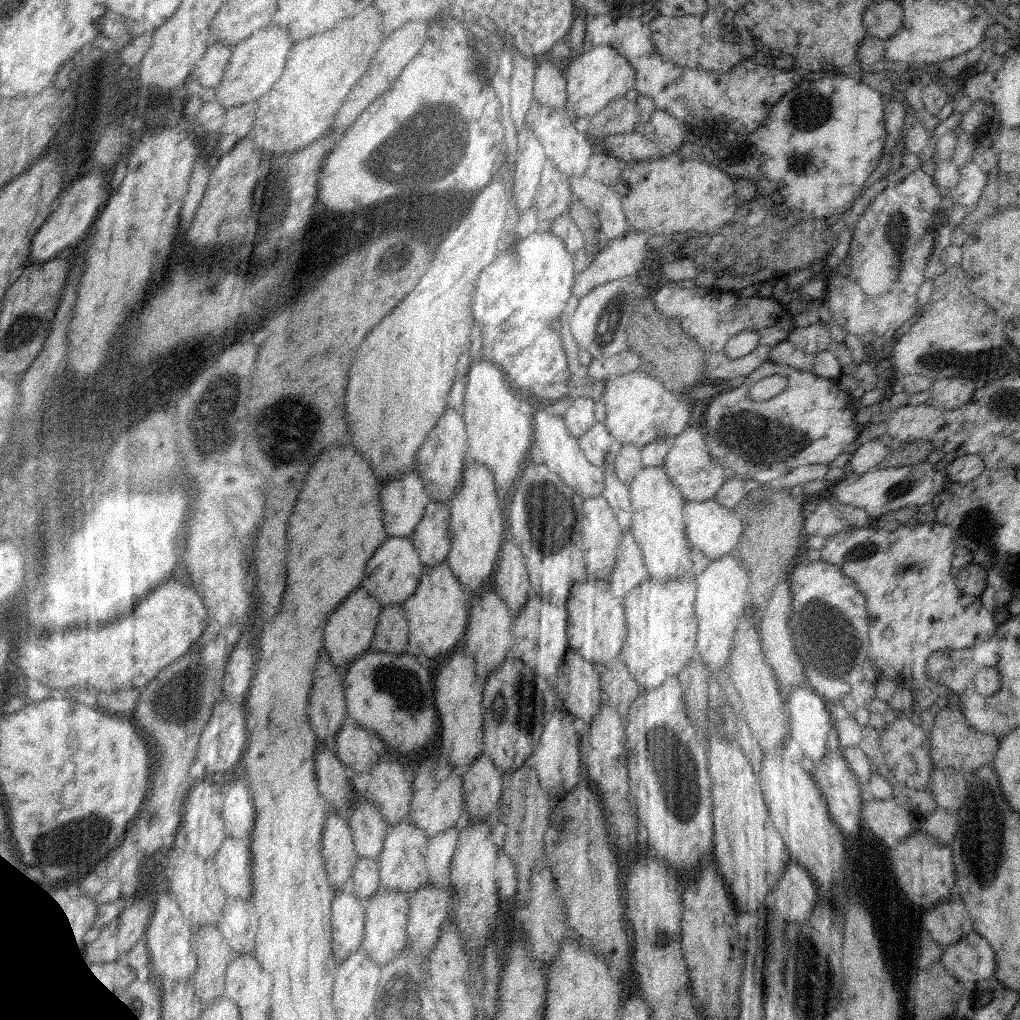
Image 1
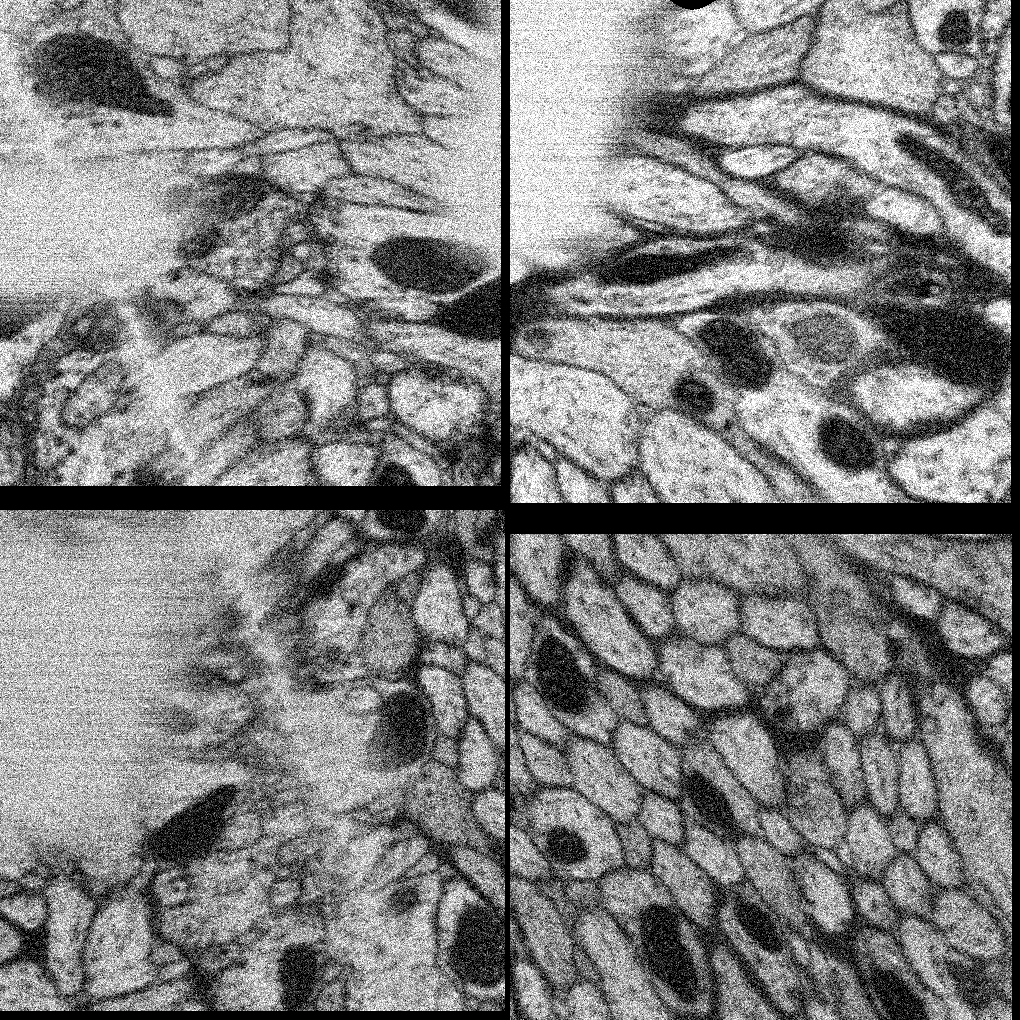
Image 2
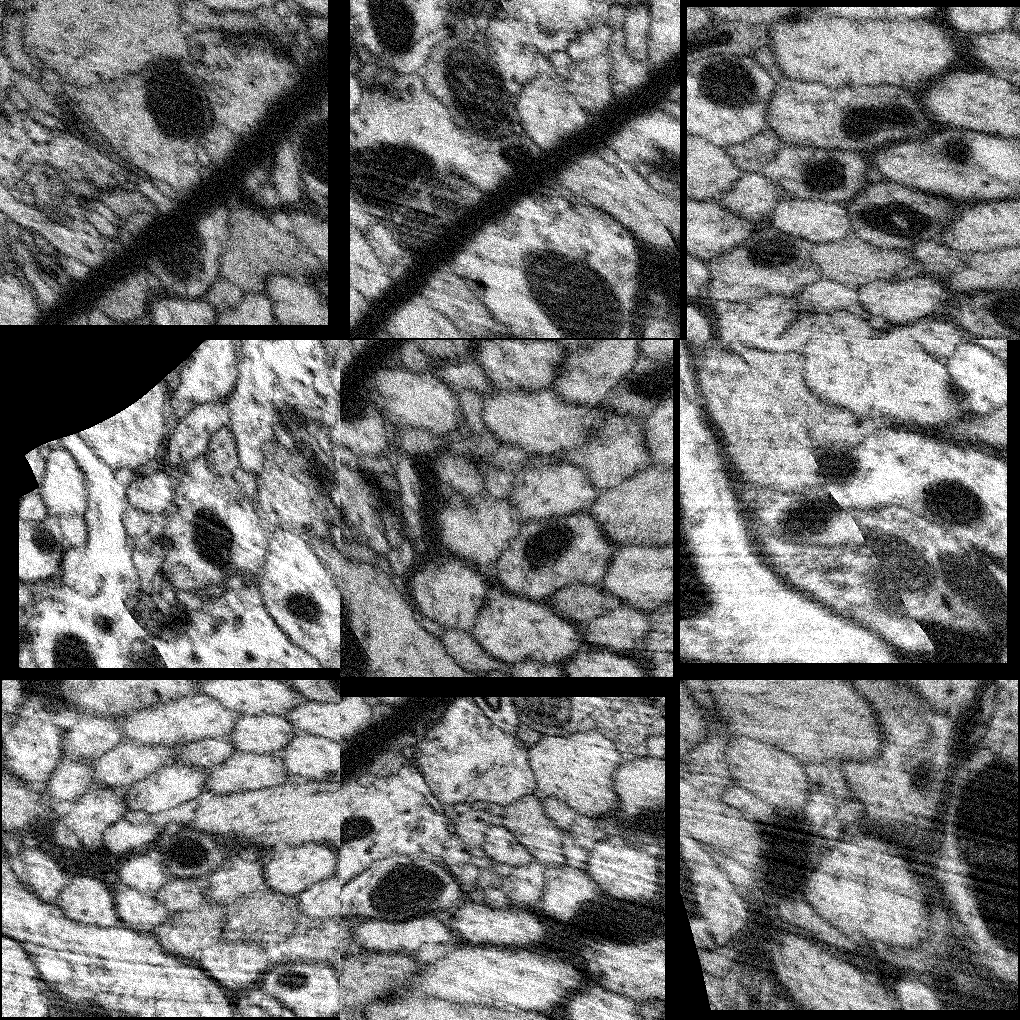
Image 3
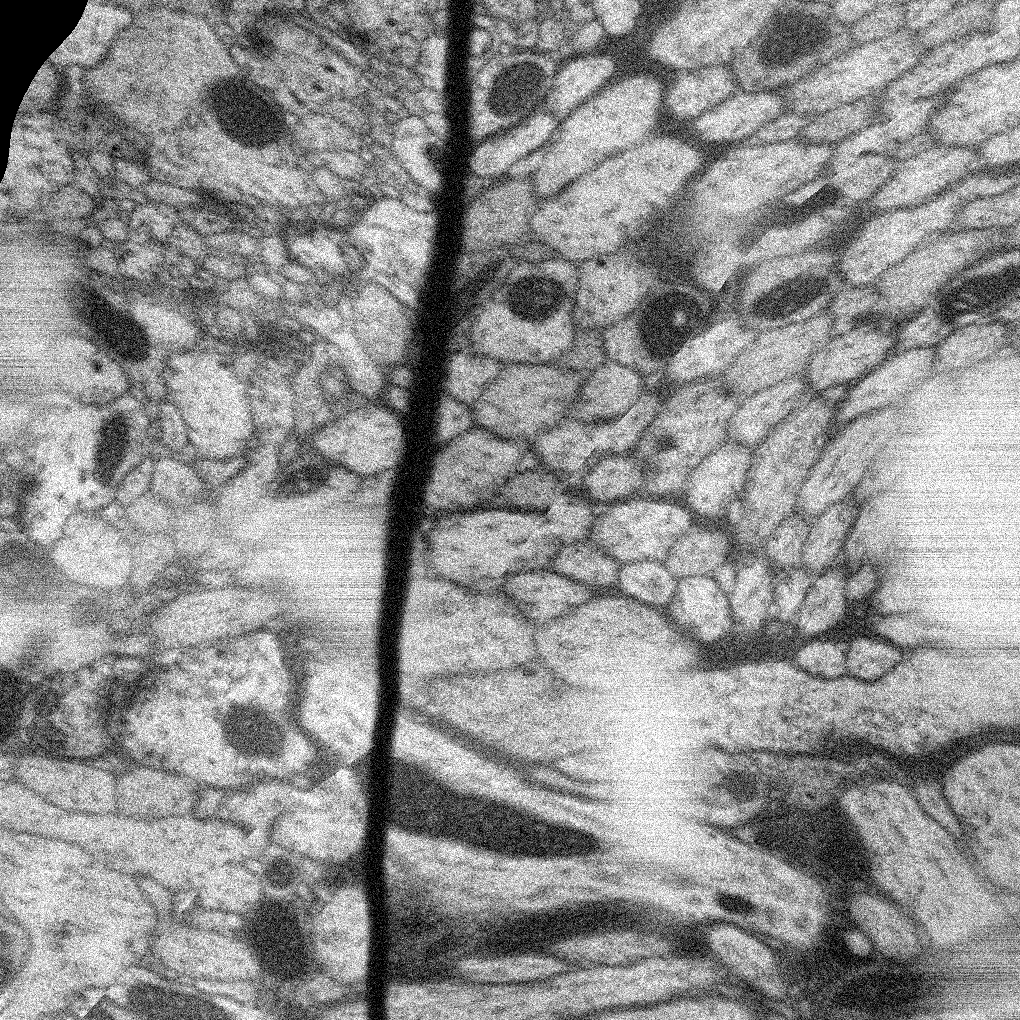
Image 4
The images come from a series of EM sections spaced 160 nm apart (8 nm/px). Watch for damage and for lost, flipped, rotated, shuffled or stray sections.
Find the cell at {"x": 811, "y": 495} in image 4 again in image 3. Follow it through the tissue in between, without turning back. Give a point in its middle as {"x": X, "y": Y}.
{"x": 191, "y": 717}

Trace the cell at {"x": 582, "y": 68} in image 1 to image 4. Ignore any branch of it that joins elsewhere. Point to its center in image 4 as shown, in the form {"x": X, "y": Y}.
{"x": 85, "y": 548}

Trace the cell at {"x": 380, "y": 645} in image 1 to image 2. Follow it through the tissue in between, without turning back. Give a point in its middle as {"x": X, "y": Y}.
{"x": 755, "y": 664}

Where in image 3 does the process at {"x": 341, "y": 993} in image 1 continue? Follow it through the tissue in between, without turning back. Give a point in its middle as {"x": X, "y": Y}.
{"x": 322, "y": 760}

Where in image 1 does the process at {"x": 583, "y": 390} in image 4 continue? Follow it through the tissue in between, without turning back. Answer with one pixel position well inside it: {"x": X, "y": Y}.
{"x": 579, "y": 684}

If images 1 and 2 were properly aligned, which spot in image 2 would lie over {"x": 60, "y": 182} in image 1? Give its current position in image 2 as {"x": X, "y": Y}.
{"x": 735, "y": 137}

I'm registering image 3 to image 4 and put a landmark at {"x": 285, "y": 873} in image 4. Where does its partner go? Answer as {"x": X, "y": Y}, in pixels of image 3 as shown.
{"x": 819, "y": 780}

